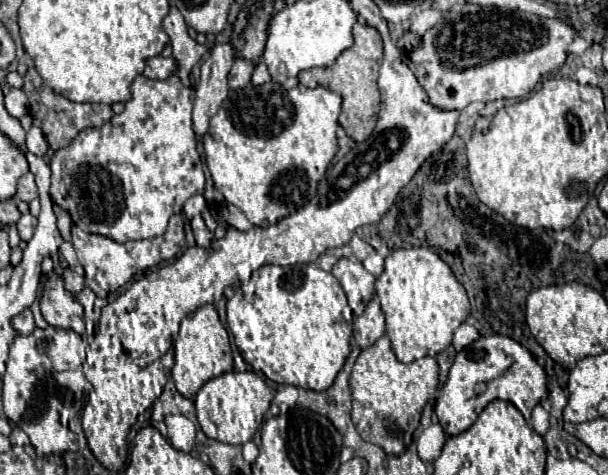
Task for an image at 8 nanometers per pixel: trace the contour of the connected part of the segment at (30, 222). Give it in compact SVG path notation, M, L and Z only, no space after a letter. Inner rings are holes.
M30 213L28 215L22 215L20 221L16 223L16 227L18 227L20 239L22 241L30 241L32 239L32 233L34 233L34 227L36 227L36 217L32 217Z

